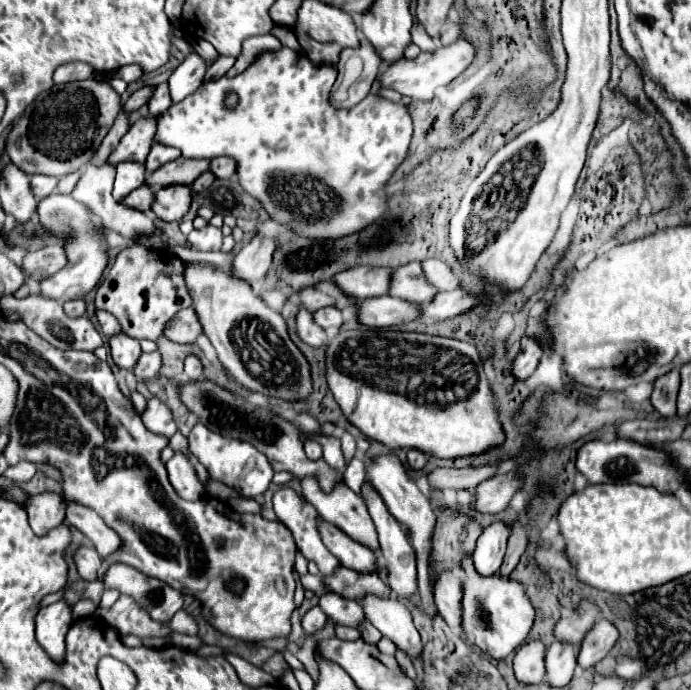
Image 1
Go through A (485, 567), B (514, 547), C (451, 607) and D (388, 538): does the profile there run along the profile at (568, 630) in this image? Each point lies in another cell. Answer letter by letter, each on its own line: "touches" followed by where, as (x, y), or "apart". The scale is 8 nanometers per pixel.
A: apart
B: apart
C: apart
D: apart

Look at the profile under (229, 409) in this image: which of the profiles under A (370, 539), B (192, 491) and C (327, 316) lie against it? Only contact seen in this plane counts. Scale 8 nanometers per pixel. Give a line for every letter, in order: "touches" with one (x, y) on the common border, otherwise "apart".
A: touches (319, 486)
B: apart
C: apart

